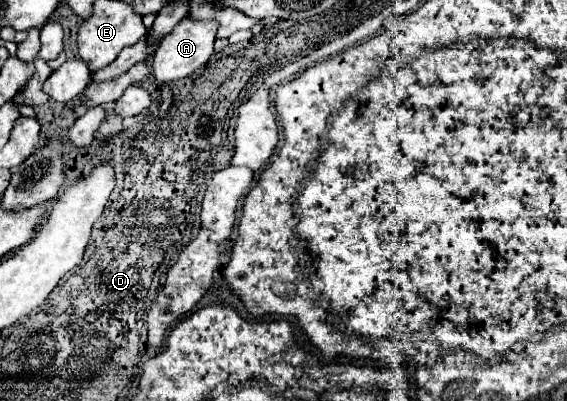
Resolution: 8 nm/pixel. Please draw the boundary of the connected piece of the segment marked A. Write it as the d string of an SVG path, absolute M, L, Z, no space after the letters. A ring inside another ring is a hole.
M190 17L182 19L178 27L170 35L166 35L152 59L154 65L154 77L160 81L176 81L182 77L188 77L198 67L202 67L208 61L208 55L214 53L214 39L216 39L218 25L214 21L194 21Z

